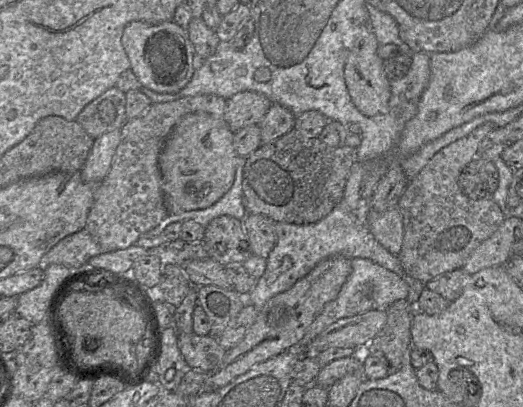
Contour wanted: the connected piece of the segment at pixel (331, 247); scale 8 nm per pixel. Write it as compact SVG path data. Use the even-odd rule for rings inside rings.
M343 199L321 220L299 225L276 223L277 241L267 257L264 274L257 279L255 287L244 297L246 303L260 309L273 296L289 290L298 280L306 276L318 263L334 256L369 259L402 277L409 286L406 300L416 306L425 289L425 284L405 273L397 255L383 247L370 232L367 224L358 221L354 210L349 210Z

